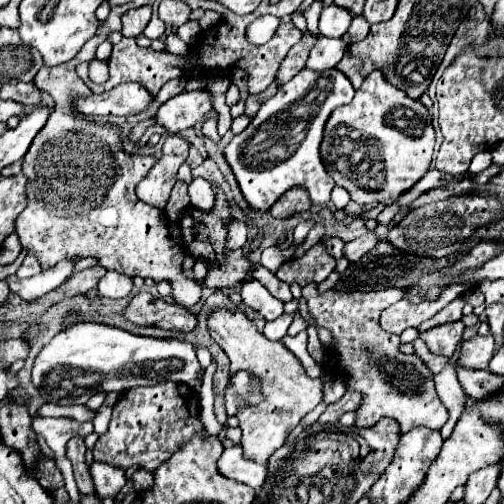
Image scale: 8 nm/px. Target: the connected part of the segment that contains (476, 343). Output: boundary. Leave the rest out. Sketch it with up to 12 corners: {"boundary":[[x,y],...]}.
{"boundary":[[492,333],[464,341],[458,361],[488,369],[496,343]]}

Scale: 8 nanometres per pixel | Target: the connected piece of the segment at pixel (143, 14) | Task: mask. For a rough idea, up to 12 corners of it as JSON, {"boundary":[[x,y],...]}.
{"boundary":[[152,5],[122,15],[122,35],[138,37],[152,17]]}

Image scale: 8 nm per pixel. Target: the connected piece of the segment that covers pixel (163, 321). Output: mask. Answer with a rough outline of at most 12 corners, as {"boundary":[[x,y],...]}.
{"boundary":[[138,293],[124,309],[136,325],[192,331],[196,315],[152,293]]}

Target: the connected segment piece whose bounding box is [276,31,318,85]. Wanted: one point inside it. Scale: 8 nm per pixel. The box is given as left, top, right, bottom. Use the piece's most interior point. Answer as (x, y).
(295, 61)

